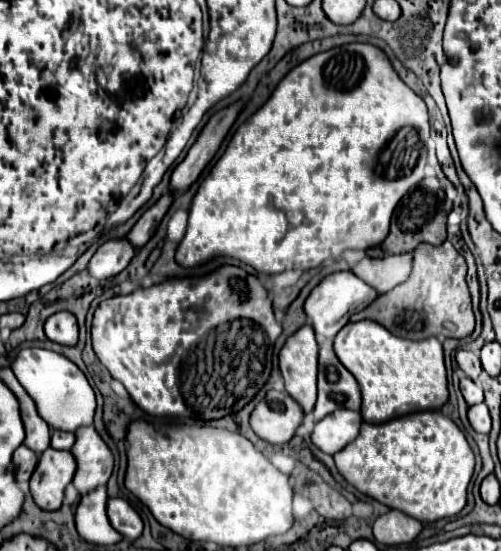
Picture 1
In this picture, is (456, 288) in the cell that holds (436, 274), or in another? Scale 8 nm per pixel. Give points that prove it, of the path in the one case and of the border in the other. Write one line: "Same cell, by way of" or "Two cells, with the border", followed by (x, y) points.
Same cell, by way of (455, 289)

